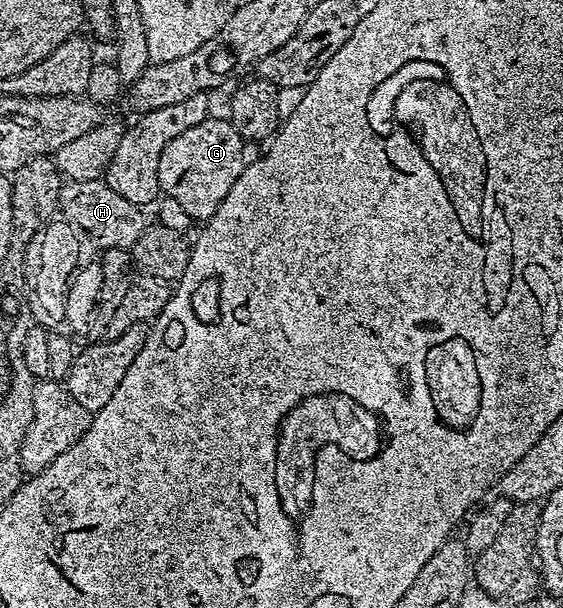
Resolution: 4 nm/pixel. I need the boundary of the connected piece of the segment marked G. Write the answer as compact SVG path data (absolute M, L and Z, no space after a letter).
M209 117L201 121L201 125L185 129L185 133L181 133L181 137L176 137L174 141L169 141L169 145L165 145L165 153L161 153L159 190L166 198L180 203L193 221L213 218L221 201L229 197L233 181L241 177L245 166L245 141L237 133L230 118L215 118Z

